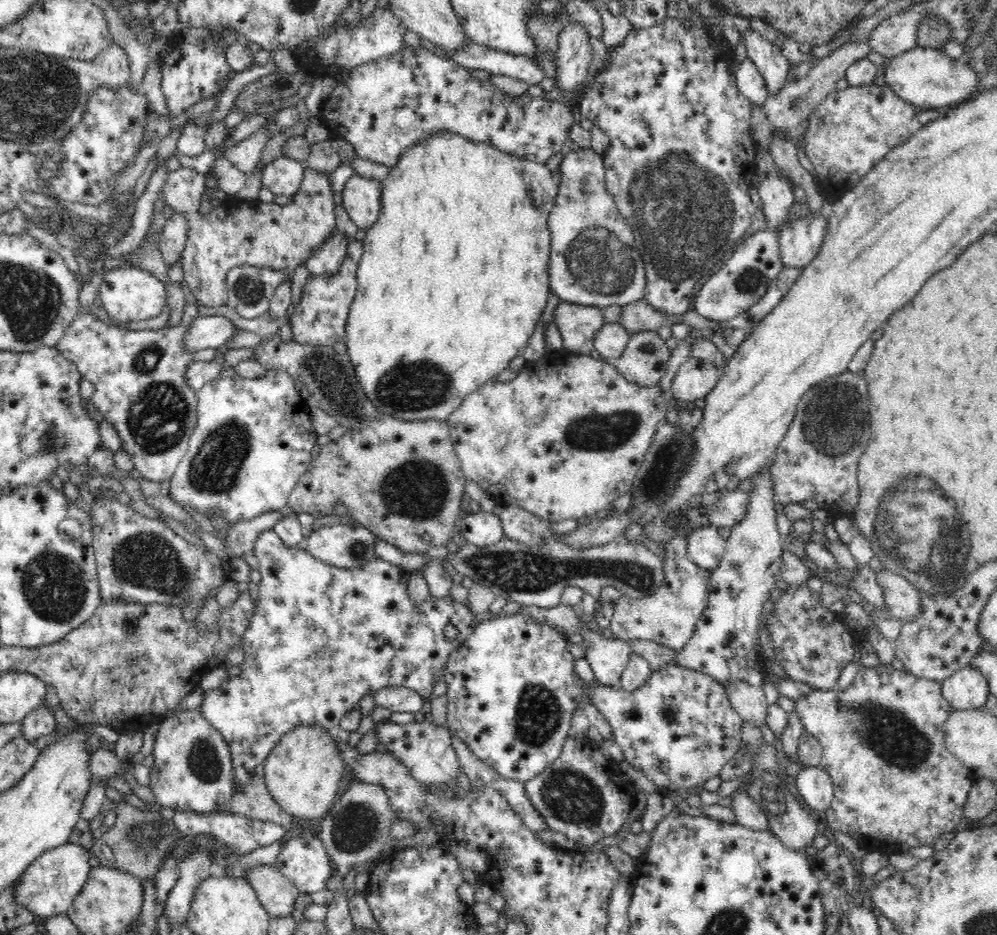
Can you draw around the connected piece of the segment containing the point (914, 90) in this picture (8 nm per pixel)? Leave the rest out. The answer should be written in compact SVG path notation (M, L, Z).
M918 44L908 52L887 60L885 82L900 99L915 108L944 111L970 99L979 85L978 73L966 58L953 59L940 49Z

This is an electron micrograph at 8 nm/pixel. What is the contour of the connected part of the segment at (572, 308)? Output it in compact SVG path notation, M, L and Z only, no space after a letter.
M560 301L554 312L554 323L563 339L563 349L578 355L590 355L595 336L604 326L602 309Z

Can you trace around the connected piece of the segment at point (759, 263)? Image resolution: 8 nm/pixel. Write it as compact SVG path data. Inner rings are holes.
M766 229L749 233L736 246L732 257L702 286L693 300L693 309L700 316L719 323L750 310L785 268L781 257L779 232Z

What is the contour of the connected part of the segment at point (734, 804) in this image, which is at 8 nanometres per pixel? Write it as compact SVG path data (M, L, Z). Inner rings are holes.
M743 789L732 794L730 808L735 813L736 823L741 826L754 831L770 831L766 811Z

